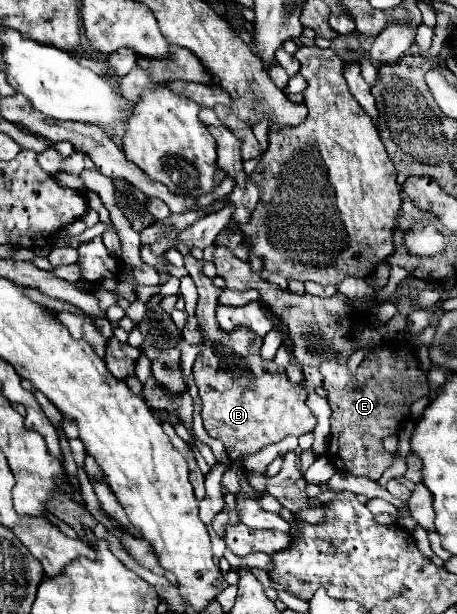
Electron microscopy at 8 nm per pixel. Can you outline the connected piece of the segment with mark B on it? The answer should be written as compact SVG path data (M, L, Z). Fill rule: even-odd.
M185 256L185 268L189 270L189 276L195 280L197 290L199 290L197 322L199 322L199 328L203 332L203 340L201 340L203 348L201 348L201 352L195 358L193 376L195 376L195 382L199 386L199 396L203 400L203 412L201 412L201 416L203 416L207 434L213 436L213 438L217 438L217 440L221 440L225 444L225 448L227 448L227 454L229 454L231 462L237 462L237 460L241 460L241 456L255 454L263 446L279 442L279 440L283 440L289 434L301 436L305 432L311 432L315 428L317 420L315 420L313 412L305 404L305 398L307 398L305 390L301 386L293 386L287 380L285 368L277 366L273 360L263 360L261 358L259 350L261 350L263 338L255 336L251 332L251 328L237 326L237 328L233 328L227 334L225 334L225 330L219 328L217 318L215 318L215 310L219 306L217 304L219 294L209 294L209 286L213 286L213 282L211 282L211 278L203 276L203 262L195 260L193 256Z

